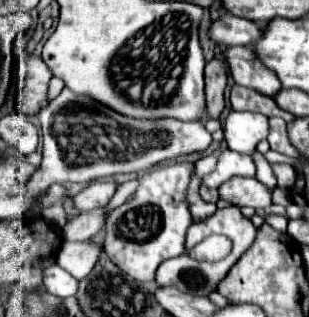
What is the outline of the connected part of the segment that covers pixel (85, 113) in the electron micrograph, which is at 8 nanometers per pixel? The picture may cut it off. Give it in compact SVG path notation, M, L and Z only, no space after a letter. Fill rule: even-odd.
M63 88L63 92L43 106L37 114L43 132L43 162L25 188L25 196L39 196L51 184L59 182L93 182L97 178L149 170L155 164L209 148L211 134L201 122L179 120L133 120Z

